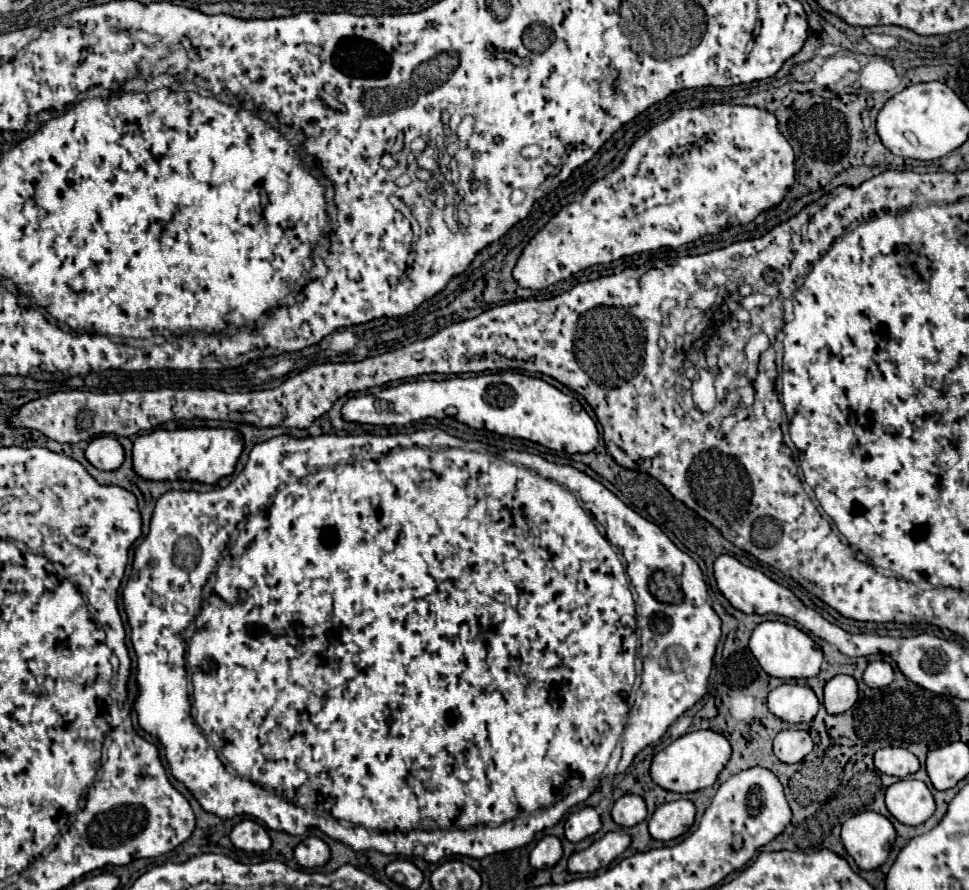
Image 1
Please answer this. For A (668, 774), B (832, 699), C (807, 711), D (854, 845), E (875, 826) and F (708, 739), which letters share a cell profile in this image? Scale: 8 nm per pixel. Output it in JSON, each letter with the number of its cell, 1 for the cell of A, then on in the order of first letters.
{"A":1,"B":2,"C":3,"D":4,"E":4,"F":1}

